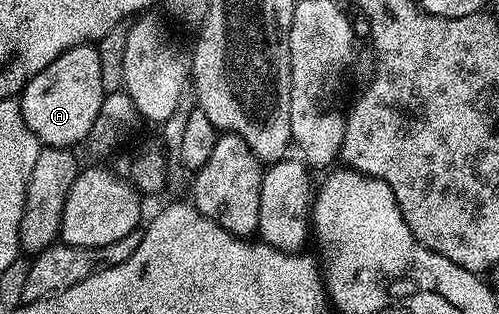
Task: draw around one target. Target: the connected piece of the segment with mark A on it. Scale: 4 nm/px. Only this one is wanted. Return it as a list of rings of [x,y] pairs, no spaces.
[[[95,44],[76,45],[73,49],[67,49],[58,59],[51,61],[38,75],[34,75],[26,83],[23,93],[19,94],[18,100],[22,119],[26,119],[26,127],[34,131],[41,146],[54,149],[67,149],[76,147],[76,144],[87,142],[90,127],[94,127],[94,119],[98,119],[98,107],[102,107],[102,70],[98,63],[98,51]]]

